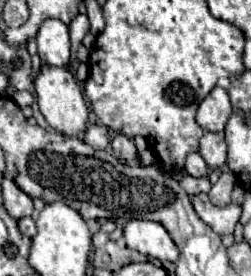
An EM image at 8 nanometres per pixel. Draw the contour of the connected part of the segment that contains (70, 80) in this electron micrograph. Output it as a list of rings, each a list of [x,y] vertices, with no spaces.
[[[42,64],[40,70],[38,70],[36,76],[34,76],[34,88],[36,88],[38,108],[40,108],[40,112],[44,114],[46,122],[48,122],[54,130],[58,130],[58,132],[62,132],[62,134],[68,134],[68,136],[76,136],[76,134],[86,126],[88,108],[86,108],[82,90],[80,90],[80,86],[76,84],[74,76],[72,76],[66,68],[56,68],[56,66]]]

